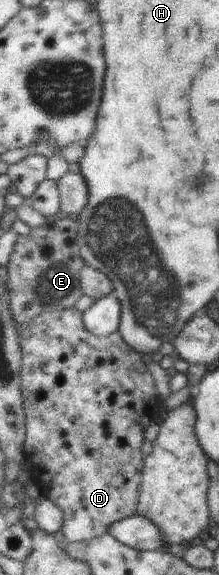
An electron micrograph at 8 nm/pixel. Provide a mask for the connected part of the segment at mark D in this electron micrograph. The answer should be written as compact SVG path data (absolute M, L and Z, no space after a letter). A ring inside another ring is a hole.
M75 307L62 309L59 311L45 312L43 315L38 316L38 318L35 318L34 320L31 320L30 322L26 322L23 325L19 326L18 330L18 332L20 332L20 338L22 338L22 352L24 352L24 366L22 368L22 392L24 392L23 399L27 412L27 454L30 454L30 456L32 456L32 458L30 458L30 461L33 463L34 467L38 466L40 467L40 470L42 470L41 479L44 480L44 484L48 484L46 486L48 486L50 489L50 498L52 498L52 500L54 500L54 502L56 502L56 504L58 504L58 506L62 508L62 512L64 512L64 528L62 530L61 536L68 542L68 544L94 540L95 538L98 538L104 534L110 533L112 530L112 526L118 524L118 522L122 522L127 518L132 518L133 516L137 515L140 499L142 498L142 492L140 492L140 488L142 488L142 483L144 482L144 473L146 472L147 463L147 457L144 456L144 452L142 452L142 448L144 448L144 444L146 444L146 430L150 428L150 424L155 423L154 418L159 416L159 414L161 413L161 407L164 404L164 402L160 399L157 390L157 378L154 376L152 370L150 370L148 362L144 359L144 355L141 352L138 352L138 350L136 350L134 346L130 346L130 344L128 344L128 340L124 338L122 331L115 332L114 334L111 334L107 337L101 337L98 336L96 333L90 332L90 330L88 330L87 324L85 323L84 314L84 311L82 312L82 310L78 310L78 308Z

